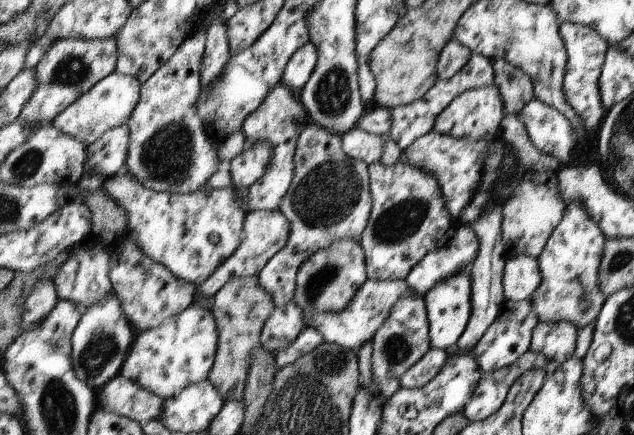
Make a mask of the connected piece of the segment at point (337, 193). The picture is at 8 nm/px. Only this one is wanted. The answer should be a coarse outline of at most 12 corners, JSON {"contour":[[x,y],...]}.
{"contour":[[313,122],[279,210],[287,246],[257,276],[276,307],[301,266],[371,222],[365,161]]}

